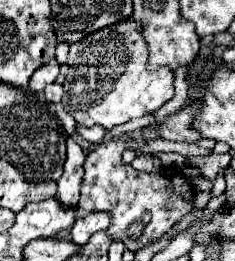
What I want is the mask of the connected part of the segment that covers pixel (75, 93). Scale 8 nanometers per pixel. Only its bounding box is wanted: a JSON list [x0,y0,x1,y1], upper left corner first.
[63,19,175,131]

